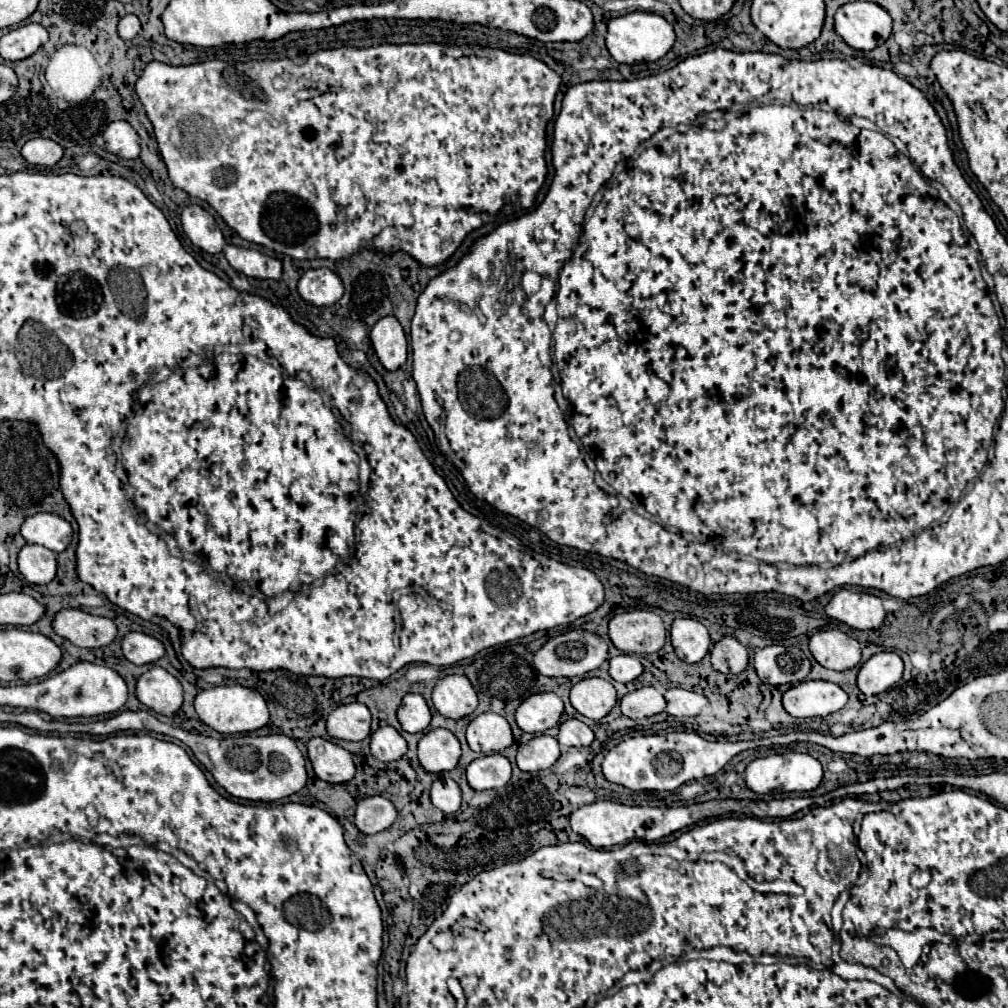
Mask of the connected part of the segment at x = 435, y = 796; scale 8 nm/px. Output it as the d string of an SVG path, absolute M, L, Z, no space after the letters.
M443 775L433 781L431 801L443 813L455 813L461 807L461 789L449 775Z

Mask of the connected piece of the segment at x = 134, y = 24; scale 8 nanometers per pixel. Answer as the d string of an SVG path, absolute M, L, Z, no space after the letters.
M125 15L125 17L119 21L119 37L125 39L125 41L133 39L139 31L141 31L141 23L139 23L137 15Z

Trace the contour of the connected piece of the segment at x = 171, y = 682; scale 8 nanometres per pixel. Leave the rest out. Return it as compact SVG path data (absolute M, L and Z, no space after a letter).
M151 667L137 679L137 699L159 715L173 715L183 703L183 687L163 667Z

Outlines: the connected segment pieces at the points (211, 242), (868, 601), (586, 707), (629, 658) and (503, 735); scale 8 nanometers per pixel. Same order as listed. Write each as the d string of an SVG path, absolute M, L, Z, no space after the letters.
M189 205L181 213L181 225L193 245L205 253L221 253L225 247L225 237L215 225L215 219L199 205Z
M849 589L837 591L825 607L825 613L853 629L879 629L887 615L879 597Z
M587 677L571 687L571 705L589 719L603 719L615 703L615 687L601 677Z
M619 655L609 659L609 675L619 683L629 683L643 673L643 665L637 655Z
M481 713L467 727L467 743L477 753L495 753L513 745L513 733L505 717Z

